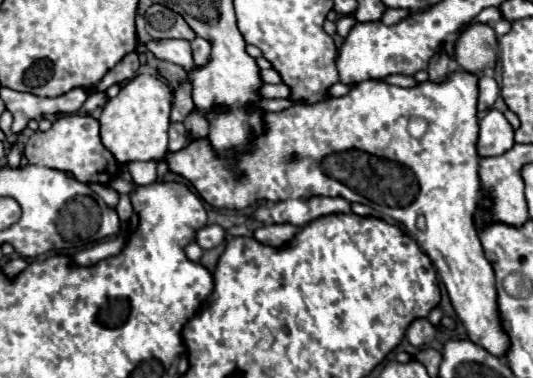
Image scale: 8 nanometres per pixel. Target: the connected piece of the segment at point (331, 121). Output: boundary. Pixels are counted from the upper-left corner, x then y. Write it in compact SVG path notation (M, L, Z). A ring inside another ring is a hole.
M453 72L443 84L423 82L415 88L401 88L383 80L367 80L357 84L347 96L329 98L311 106L291 106L283 112L265 112L261 116L265 132L255 136L247 150L231 158L213 150L207 138L197 138L177 152L167 152L165 162L173 174L183 176L199 196L213 208L243 210L257 200L281 202L287 198L305 196L341 196L349 202L367 204L385 218L401 224L431 258L439 270L457 318L463 322L469 338L485 348L489 354L503 358L509 348L509 336L501 332L501 320L497 320L497 288L493 266L483 256L473 216L481 196L479 184L479 156L477 156L477 76L469 72ZM411 116L427 120L427 132L415 140L407 132ZM417 220L425 220L425 228L419 230Z

